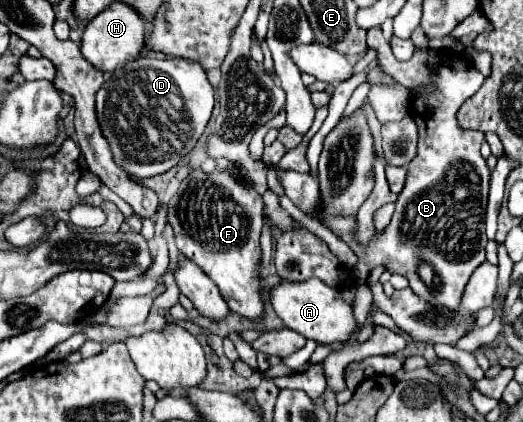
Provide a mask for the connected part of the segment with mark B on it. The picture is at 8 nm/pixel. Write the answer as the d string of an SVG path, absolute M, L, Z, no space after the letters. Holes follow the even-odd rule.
M443 54L441 58L441 70L435 74L437 80L437 90L431 92L429 96L414 95L412 101L411 115L418 127L418 152L415 160L409 164L405 188L401 190L397 204L395 204L395 214L391 218L391 224L383 232L375 232L367 244L361 244L357 238L359 222L355 216L333 216L321 214L321 190L319 182L309 176L309 174L299 174L299 172L281 172L279 180L285 188L285 194L293 200L293 204L303 210L309 216L315 216L323 226L331 228L337 236L343 238L343 242L349 244L349 248L357 254L357 264L351 270L351 276L355 278L357 284L365 284L369 272L377 266L383 266L391 274L401 274L409 280L411 290L427 300L433 306L443 306L449 310L459 310L461 298L467 286L467 280L475 272L479 264L485 262L485 244L487 244L487 234L485 234L485 210L487 210L487 192L489 192L489 170L485 166L485 160L481 158L479 150L481 144L485 142L485 132L479 130L463 130L457 126L455 112L457 108L473 96L481 84L483 84L483 74L473 66L473 62L467 56L447 56ZM427 266L429 274L421 274L421 268Z

